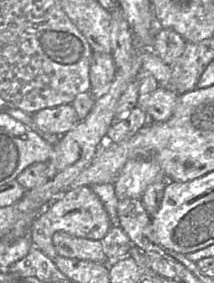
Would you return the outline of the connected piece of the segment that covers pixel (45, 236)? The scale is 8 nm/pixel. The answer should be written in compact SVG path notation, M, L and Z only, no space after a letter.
M82 186L68 189L45 207L33 221L28 237L32 242L32 246L54 260L58 255L52 242L54 233L65 232L78 238L101 241L111 227L109 215L98 195L91 187Z

